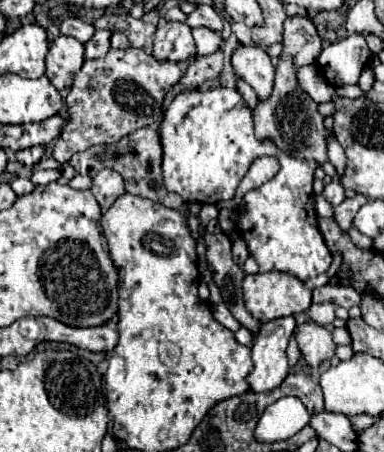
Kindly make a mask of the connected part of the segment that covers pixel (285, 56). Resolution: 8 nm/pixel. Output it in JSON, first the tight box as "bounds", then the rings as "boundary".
{"bounds":[253,17,327,165],"boundary":[[[287,17],[283,33],[283,53],[275,69],[273,93],[267,99],[261,99],[253,109],[257,137],[271,137],[281,151],[291,153],[299,159],[315,159],[319,165],[327,161],[327,131],[323,125],[323,115],[317,111],[317,103],[299,87],[297,71],[303,65],[315,63],[321,49],[321,37],[309,19]]]}

